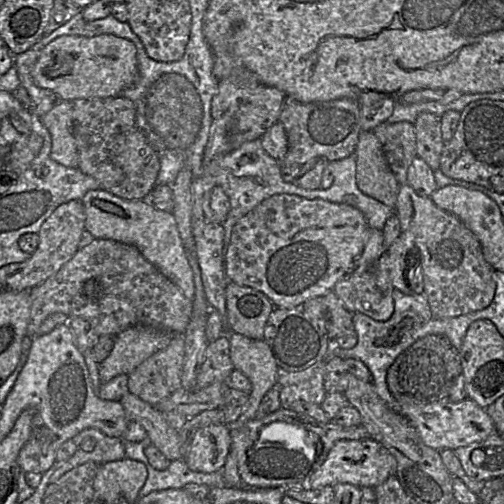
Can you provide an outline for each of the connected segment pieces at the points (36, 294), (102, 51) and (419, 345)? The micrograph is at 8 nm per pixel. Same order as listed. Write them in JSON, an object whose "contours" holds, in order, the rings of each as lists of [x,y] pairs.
{"contours":[[[[94,239],[81,247],[75,255],[45,282],[29,290],[29,336],[36,337],[51,332],[61,324],[68,324],[70,317],[81,317],[92,323],[99,335],[116,336],[133,326],[148,326],[182,335],[192,316],[192,300],[159,269],[150,263],[133,245],[111,239]]],[[[114,35],[59,36],[40,51],[32,70],[36,86],[52,91],[58,101],[117,97],[138,79],[135,45]]],[[[429,334],[416,340],[403,351],[387,370],[388,389],[399,404],[426,404],[448,401],[449,388],[462,374],[459,351],[442,334]]]]}

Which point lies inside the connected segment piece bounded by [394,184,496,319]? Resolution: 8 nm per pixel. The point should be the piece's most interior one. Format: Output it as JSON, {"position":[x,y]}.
{"position":[457,280]}

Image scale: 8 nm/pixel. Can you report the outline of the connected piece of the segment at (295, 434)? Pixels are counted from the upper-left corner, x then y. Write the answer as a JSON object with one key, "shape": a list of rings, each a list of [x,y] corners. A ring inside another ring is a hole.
{"shape":[[[283,421],[266,425],[259,434],[260,442],[271,442],[274,445],[303,451],[303,449],[321,449],[319,441],[300,426]]]}

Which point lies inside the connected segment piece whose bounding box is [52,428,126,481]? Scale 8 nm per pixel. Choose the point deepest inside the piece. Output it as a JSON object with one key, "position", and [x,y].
{"position":[93,445]}

